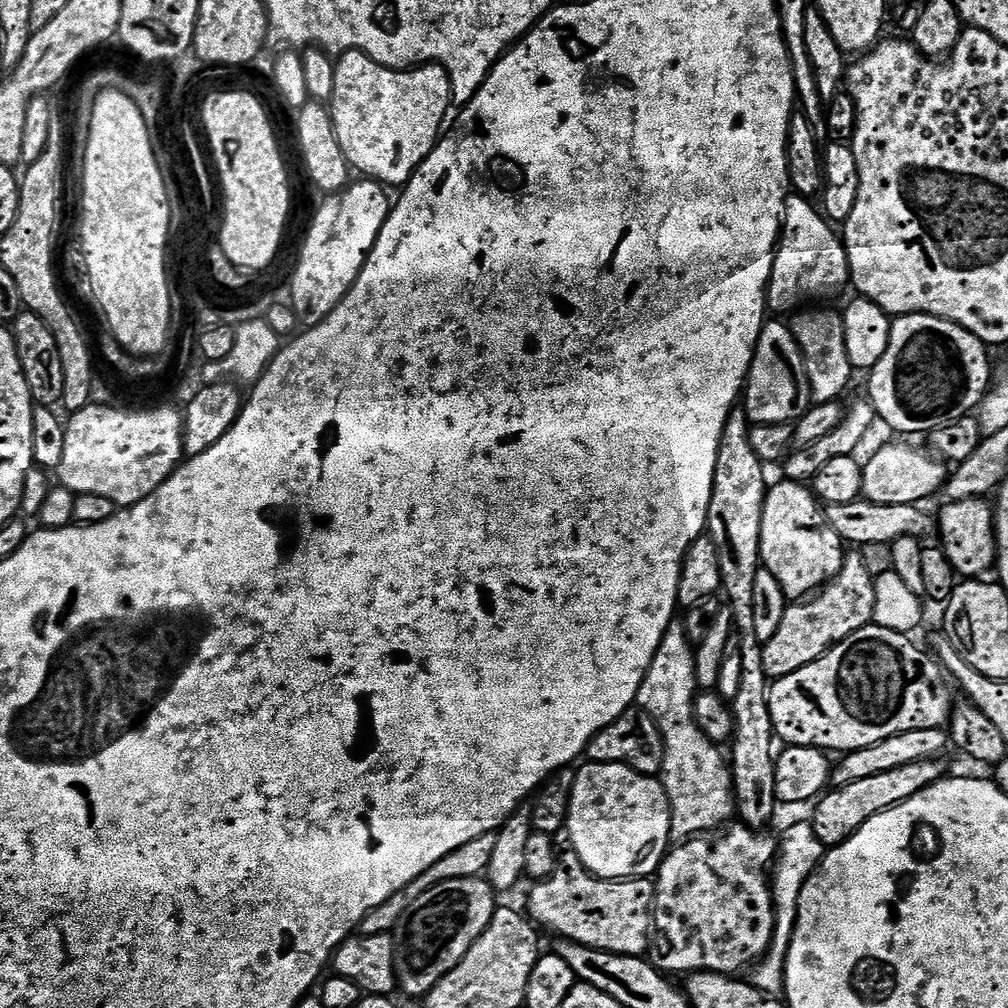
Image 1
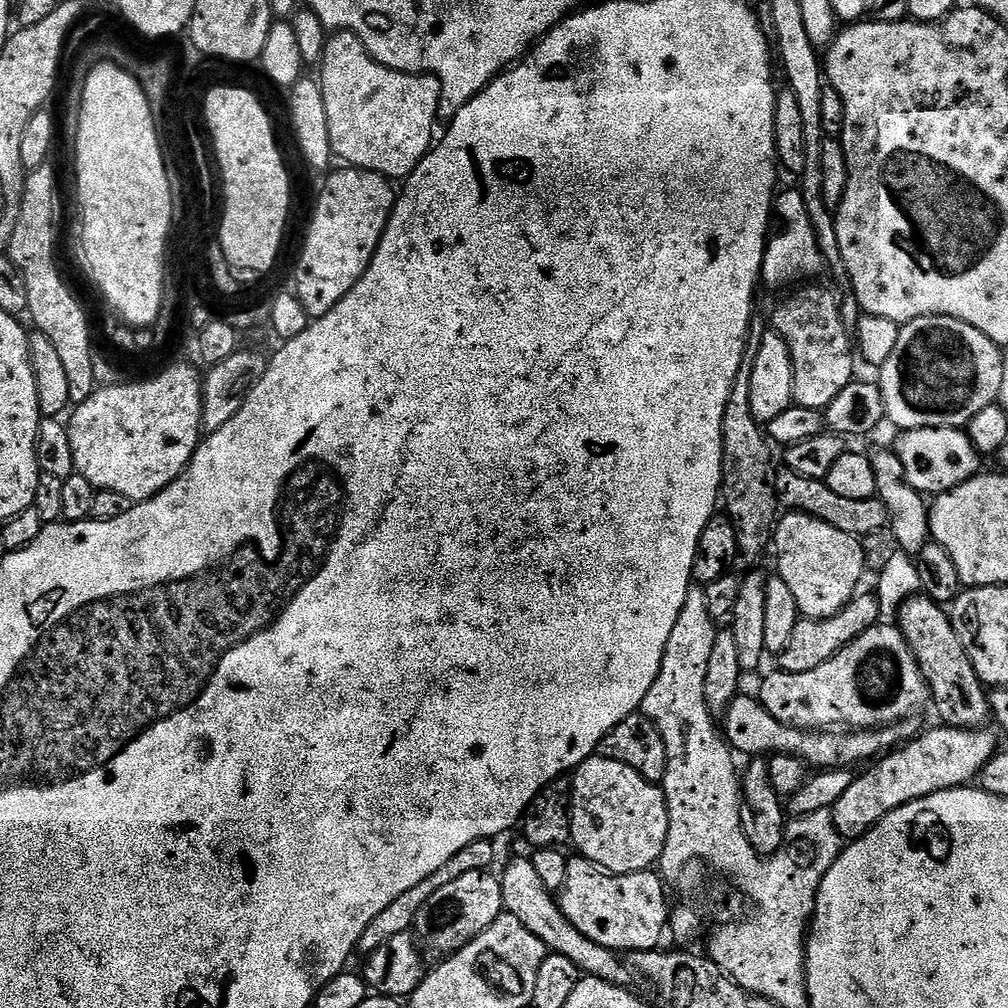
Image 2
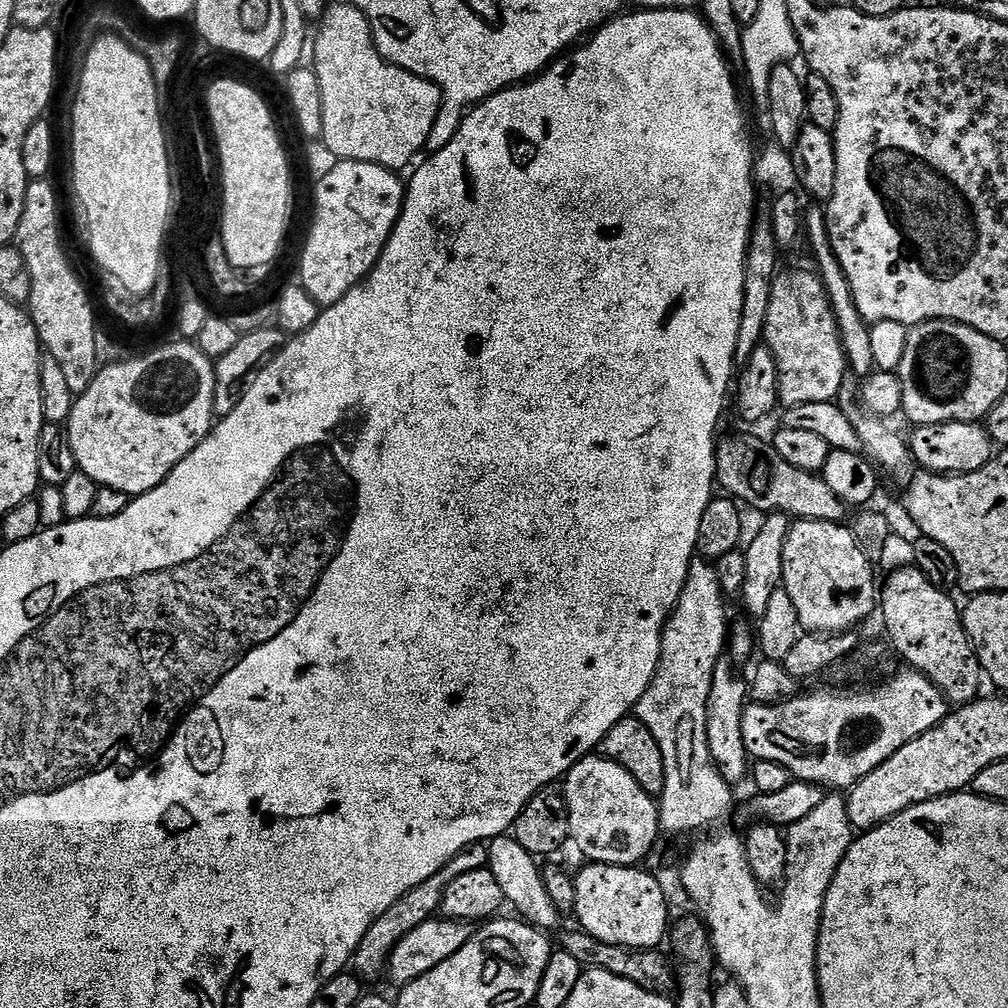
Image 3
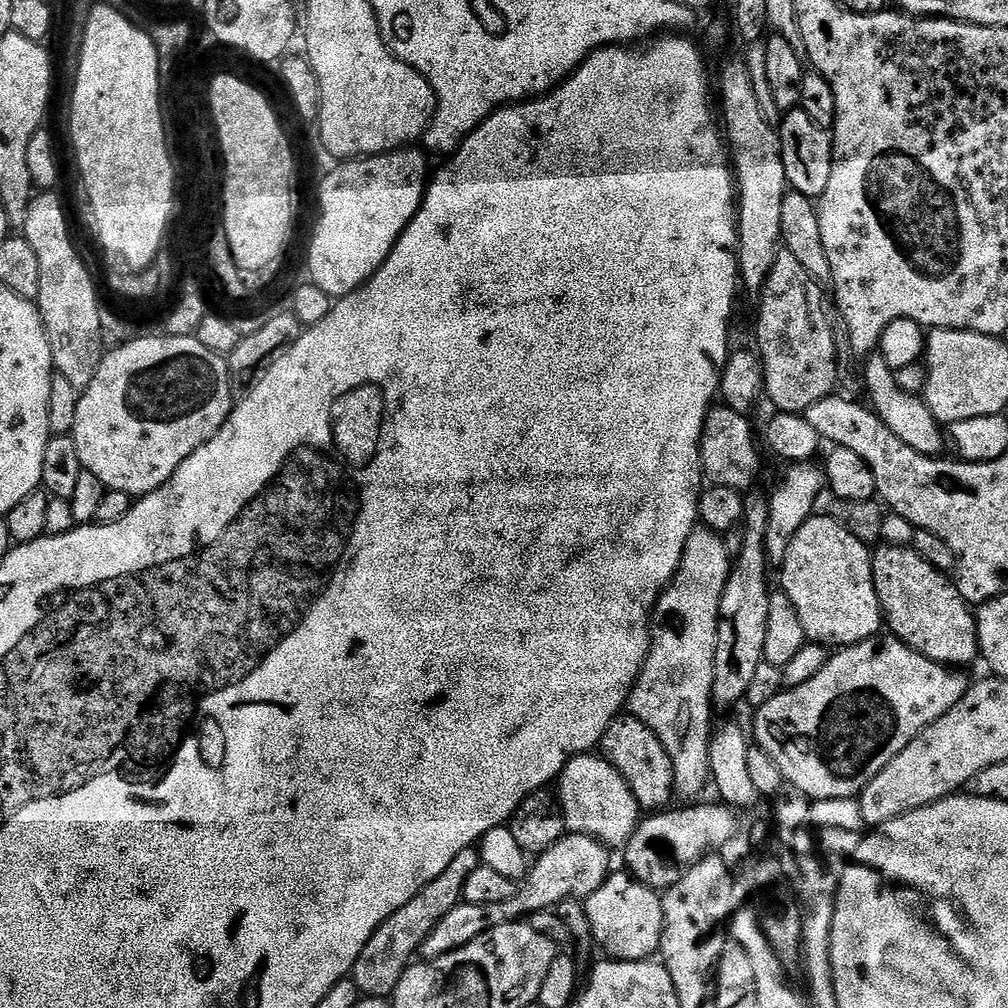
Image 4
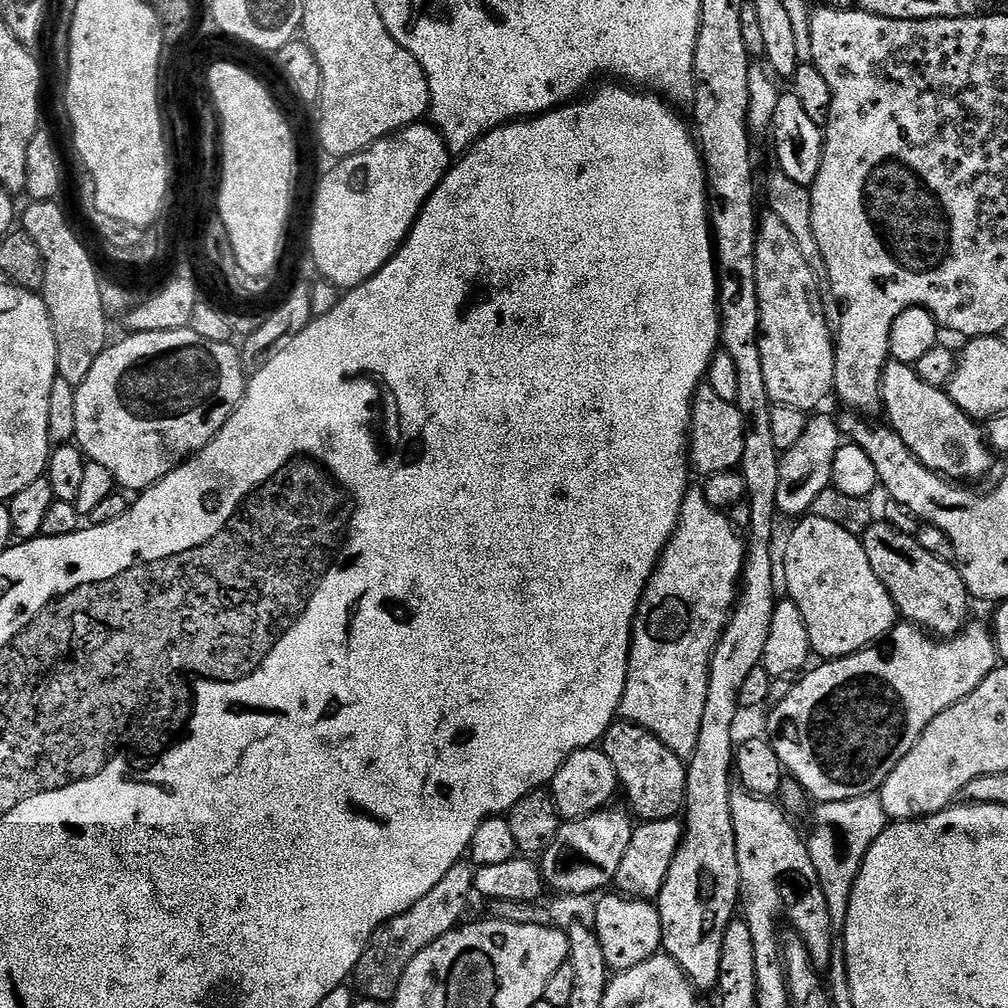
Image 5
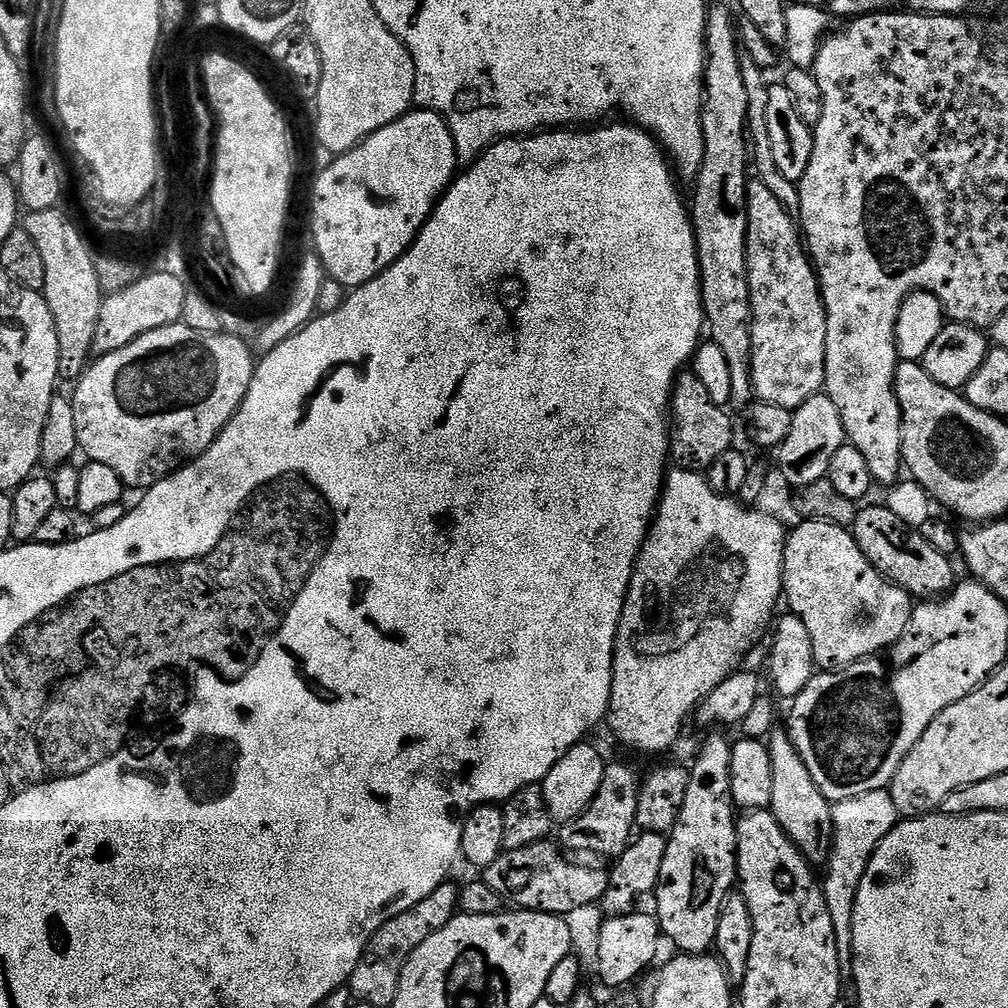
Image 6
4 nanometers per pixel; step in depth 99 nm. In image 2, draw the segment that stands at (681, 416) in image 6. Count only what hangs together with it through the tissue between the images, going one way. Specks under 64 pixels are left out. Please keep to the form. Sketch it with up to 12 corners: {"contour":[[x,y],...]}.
{"contour":[[787,470],[774,476],[776,499],[842,534],[887,529],[878,498],[842,498],[823,480]]}

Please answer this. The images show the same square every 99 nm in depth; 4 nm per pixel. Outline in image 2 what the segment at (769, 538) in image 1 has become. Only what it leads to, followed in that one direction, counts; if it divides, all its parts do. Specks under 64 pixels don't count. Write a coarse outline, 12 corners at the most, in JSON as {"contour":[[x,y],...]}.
{"contour":[[805,512],[774,528],[775,571],[801,617],[857,595],[864,545]]}

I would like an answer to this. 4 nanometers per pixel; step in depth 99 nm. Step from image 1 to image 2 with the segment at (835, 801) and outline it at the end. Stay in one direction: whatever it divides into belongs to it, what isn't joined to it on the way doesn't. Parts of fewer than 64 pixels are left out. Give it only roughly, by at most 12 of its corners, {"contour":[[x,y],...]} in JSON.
{"contour":[[936,726],[881,755],[832,807],[841,841],[971,785],[991,727]]}

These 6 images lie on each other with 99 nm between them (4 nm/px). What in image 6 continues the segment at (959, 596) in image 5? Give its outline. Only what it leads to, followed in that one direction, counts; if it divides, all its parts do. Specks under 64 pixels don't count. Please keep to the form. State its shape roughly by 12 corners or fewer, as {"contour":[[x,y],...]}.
{"contour":[[886,506],[850,529],[864,557],[913,598],[952,591],[952,563]]}

